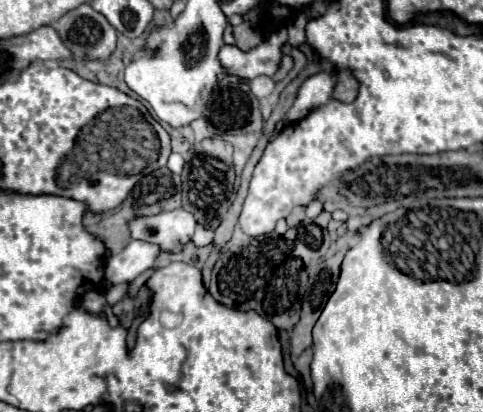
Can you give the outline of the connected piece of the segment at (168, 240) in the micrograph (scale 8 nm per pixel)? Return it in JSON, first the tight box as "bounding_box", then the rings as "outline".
{"bounding_box":[130,209,196,253],"outline":[[[186,209],[162,211],[150,217],[136,217],[130,223],[130,237],[160,247],[162,253],[180,253],[192,241],[196,219]]]}

